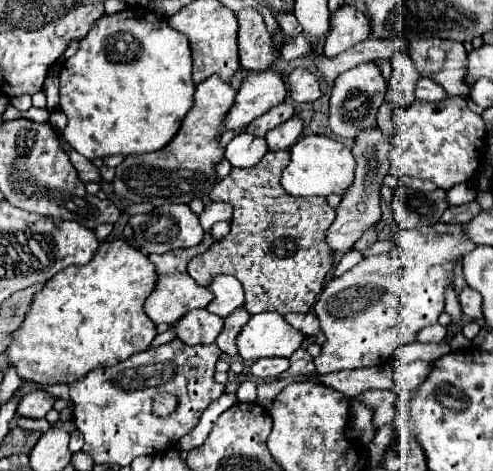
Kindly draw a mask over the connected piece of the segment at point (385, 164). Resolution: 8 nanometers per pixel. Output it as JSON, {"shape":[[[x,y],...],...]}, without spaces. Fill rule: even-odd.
{"shape":[[[363,130],[357,138],[355,138],[355,148],[353,148],[353,156],[357,160],[357,168],[355,168],[355,182],[353,186],[347,190],[347,194],[341,200],[341,206],[337,208],[337,216],[335,222],[331,224],[329,232],[327,232],[327,242],[333,250],[345,252],[349,250],[367,228],[371,228],[379,218],[381,218],[381,208],[379,208],[379,188],[383,186],[383,178],[389,174],[389,160],[387,154],[391,150],[391,142],[387,140],[387,136],[379,130]]]}

